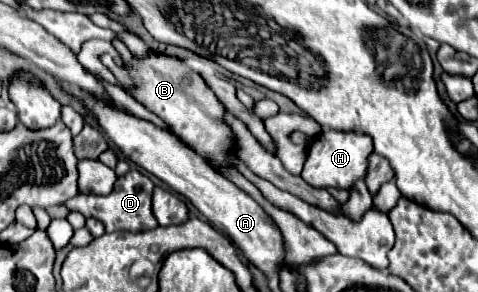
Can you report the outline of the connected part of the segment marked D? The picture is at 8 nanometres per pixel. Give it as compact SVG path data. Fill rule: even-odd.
M132 168L128 174L118 178L114 190L108 196L78 194L78 196L70 198L64 206L70 212L80 212L84 218L102 220L106 232L118 232L118 230L144 232L144 230L152 230L158 226L158 222L152 214L152 190L154 190L154 182L140 168Z

